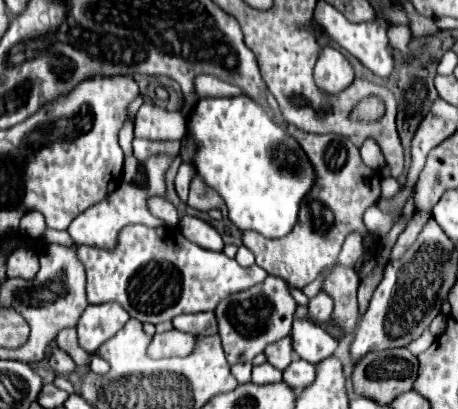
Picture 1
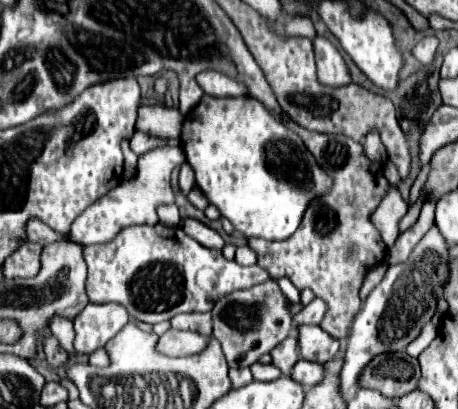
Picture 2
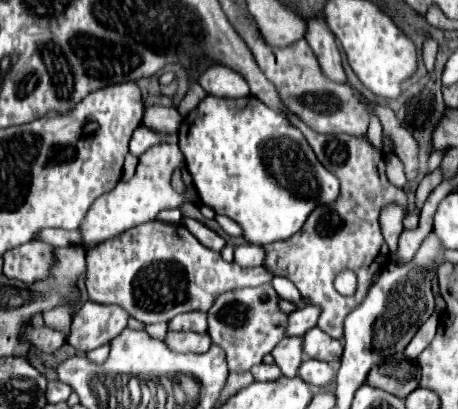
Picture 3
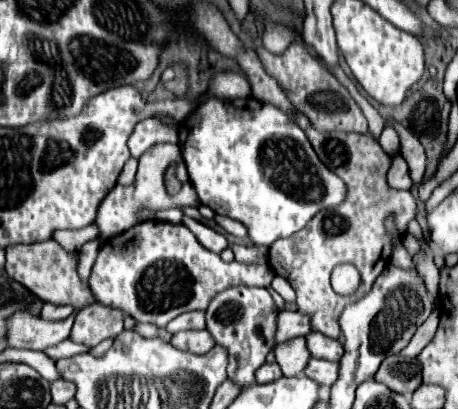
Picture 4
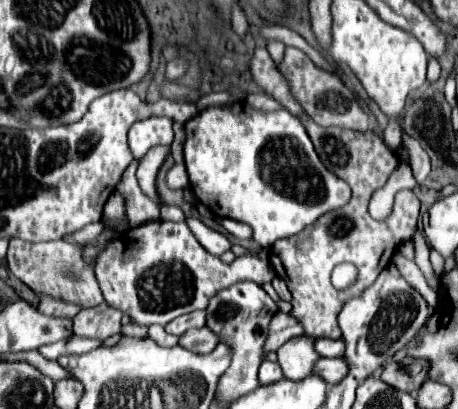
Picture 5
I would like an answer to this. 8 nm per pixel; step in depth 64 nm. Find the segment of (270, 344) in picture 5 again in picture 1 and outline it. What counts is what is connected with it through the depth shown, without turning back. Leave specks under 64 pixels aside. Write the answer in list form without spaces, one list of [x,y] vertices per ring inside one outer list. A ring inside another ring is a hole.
[[[320,292],[308,302],[308,320],[326,322],[330,314],[332,314],[332,300],[330,296],[324,296],[324,292]]]

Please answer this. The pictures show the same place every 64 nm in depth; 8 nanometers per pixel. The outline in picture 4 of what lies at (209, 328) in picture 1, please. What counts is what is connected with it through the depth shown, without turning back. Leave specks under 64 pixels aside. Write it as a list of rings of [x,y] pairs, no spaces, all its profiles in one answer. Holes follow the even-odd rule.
[[[196,310],[196,312],[186,312],[184,316],[176,316],[168,326],[166,330],[176,334],[180,330],[202,330],[206,326],[204,322],[204,312]]]

